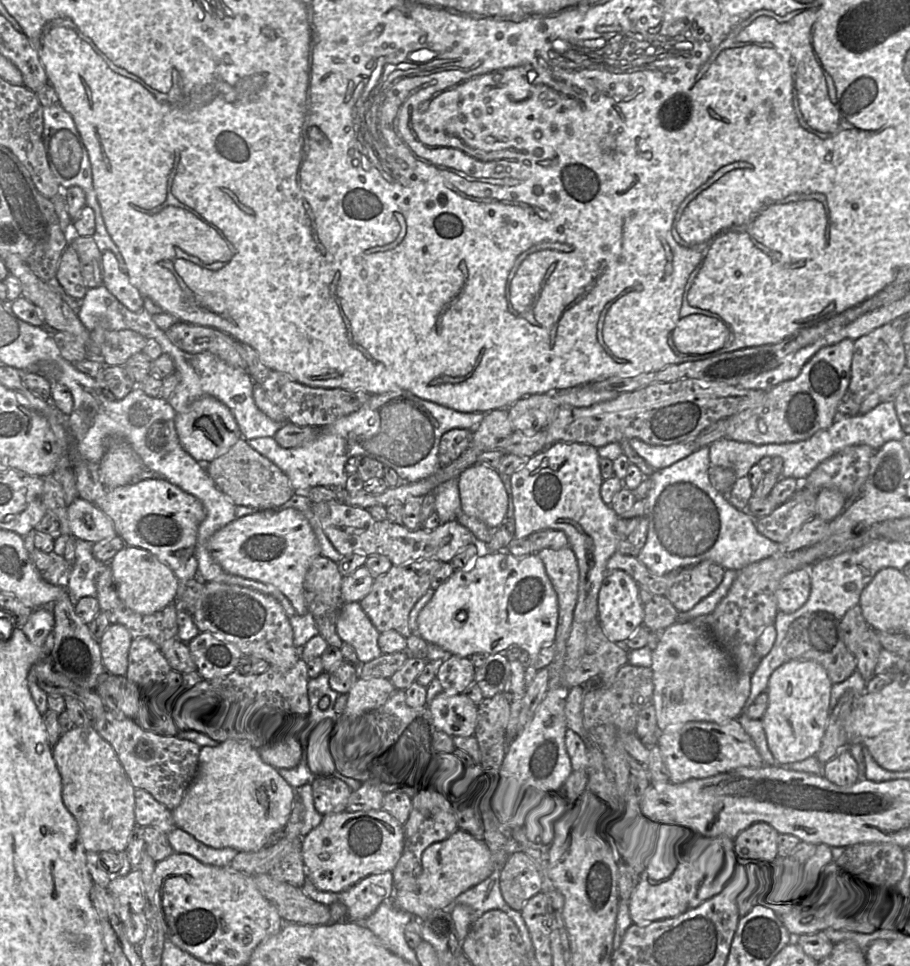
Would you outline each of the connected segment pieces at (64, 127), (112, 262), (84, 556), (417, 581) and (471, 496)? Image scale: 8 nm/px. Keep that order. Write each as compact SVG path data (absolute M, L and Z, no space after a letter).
M58 102L51 106L43 107L42 117L43 144L47 162L54 179L62 190L66 190L71 186L81 187L86 195L86 205L93 210L101 210L93 187L88 152L72 116Z
M102 249L102 271L103 285L117 298L127 309L132 312L139 312L144 309L143 297L134 287L119 265L113 252Z
M76 538L76 557L67 579L67 591L74 606L83 597L96 597L96 578L106 568L107 562L97 560L92 553L94 543Z
M421 559L403 565L393 565L383 575L374 579L370 592L359 604L379 633L395 630L405 638L412 635L408 625L409 614L416 602L430 588L431 580L442 562Z
M473 464L457 478L462 513L476 518L492 530L506 519L508 496L499 473Z

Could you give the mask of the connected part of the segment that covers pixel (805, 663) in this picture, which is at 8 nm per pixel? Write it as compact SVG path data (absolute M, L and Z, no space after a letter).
M788 660L773 671L766 689L768 707L761 721L768 748L778 765L816 756L831 712L832 685L826 670L812 660Z

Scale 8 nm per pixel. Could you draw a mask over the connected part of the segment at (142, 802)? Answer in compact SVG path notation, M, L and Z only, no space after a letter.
M141 788L135 790L135 819L137 827L153 826L165 834L176 828L172 810Z

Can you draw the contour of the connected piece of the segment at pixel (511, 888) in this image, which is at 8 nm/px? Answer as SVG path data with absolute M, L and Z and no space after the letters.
M515 851L508 857L500 871L500 889L506 903L514 910L521 911L525 903L541 891L542 875L535 862L523 851Z

